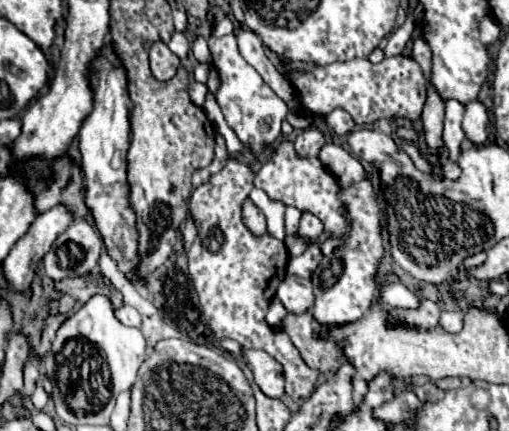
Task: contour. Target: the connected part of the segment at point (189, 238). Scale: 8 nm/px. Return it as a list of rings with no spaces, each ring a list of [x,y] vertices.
[[[189,217],[187,223],[185,223],[185,227],[183,227],[183,243],[185,243],[185,249],[191,247],[191,243],[193,243],[195,237],[197,237],[197,227],[195,227],[193,219]]]

